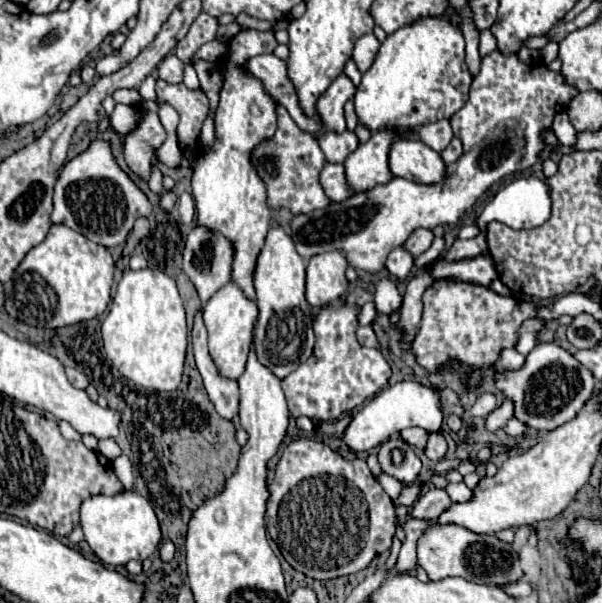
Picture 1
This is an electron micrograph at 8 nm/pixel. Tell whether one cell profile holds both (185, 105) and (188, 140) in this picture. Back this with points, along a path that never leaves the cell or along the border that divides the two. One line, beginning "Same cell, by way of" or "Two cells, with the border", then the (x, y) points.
Same cell, by way of (189, 123)

